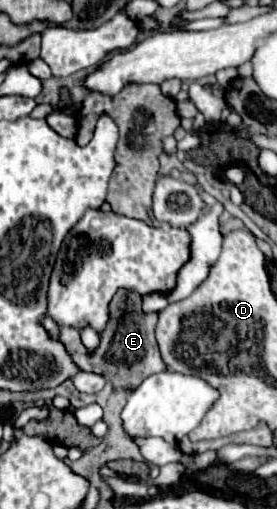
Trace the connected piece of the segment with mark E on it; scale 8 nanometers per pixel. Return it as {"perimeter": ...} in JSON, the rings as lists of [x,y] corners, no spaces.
{"perimeter":[[[118,292],[112,300],[112,320],[108,322],[104,336],[100,336],[102,342],[94,354],[88,354],[88,350],[80,342],[80,334],[74,328],[60,328],[58,342],[64,344],[72,362],[80,370],[104,376],[114,390],[132,392],[148,376],[166,370],[166,364],[160,356],[160,350],[154,338],[156,320],[158,320],[158,314],[142,312],[142,296],[136,296],[134,292]]]}

